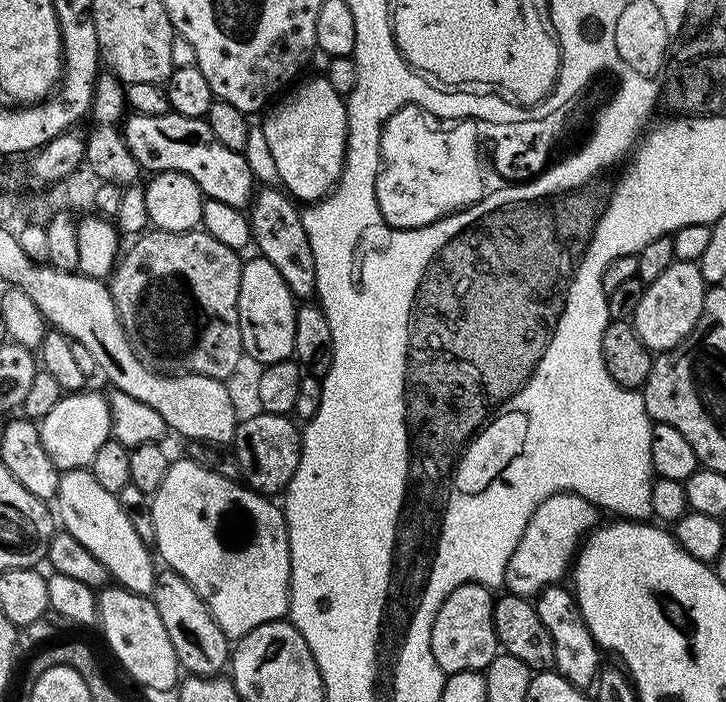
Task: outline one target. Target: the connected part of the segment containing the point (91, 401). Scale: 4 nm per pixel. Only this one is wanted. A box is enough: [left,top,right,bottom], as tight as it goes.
[38,391,112,473]

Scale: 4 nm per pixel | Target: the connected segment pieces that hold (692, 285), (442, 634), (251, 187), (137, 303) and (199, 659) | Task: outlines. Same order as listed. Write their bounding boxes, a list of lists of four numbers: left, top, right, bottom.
[[630,259,705,352],[430,584,501,674],[122,111,258,210],[110,230,245,381],[150,570,229,676]]

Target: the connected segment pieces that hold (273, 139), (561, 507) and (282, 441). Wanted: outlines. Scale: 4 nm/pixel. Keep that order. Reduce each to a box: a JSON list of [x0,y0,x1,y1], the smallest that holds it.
[[262,78,348,202],[504,492,597,598],[234,410,302,498]]

